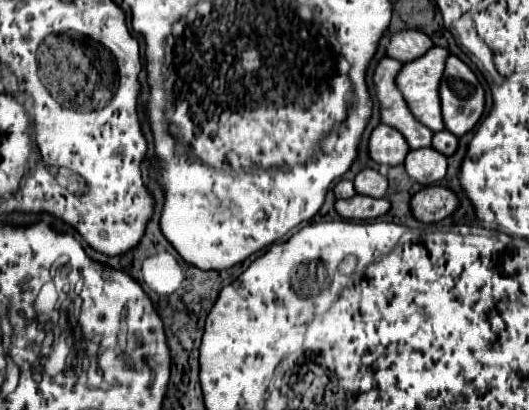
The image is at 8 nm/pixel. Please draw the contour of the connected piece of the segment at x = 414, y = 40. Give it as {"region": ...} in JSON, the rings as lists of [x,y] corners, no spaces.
{"region":[[[401,31],[391,37],[387,53],[389,53],[389,57],[393,57],[401,63],[409,63],[409,61],[415,61],[421,55],[425,55],[425,51],[431,47],[433,47],[433,41],[429,35],[425,35],[421,31]]]}

